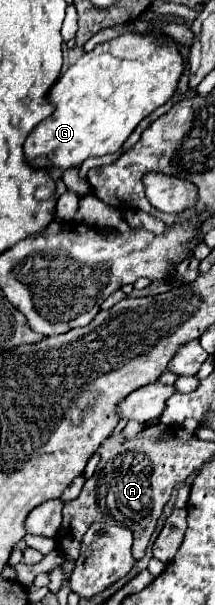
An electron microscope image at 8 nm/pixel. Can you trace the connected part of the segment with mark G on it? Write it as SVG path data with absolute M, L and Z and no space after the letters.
M127 33L103 45L97 45L91 53L77 59L49 89L47 101L55 105L51 117L41 121L27 137L23 151L25 159L33 169L57 169L67 171L79 167L89 157L109 155L121 149L133 129L153 109L169 101L177 89L177 81L183 71L183 59L173 45L159 45L151 35Z

